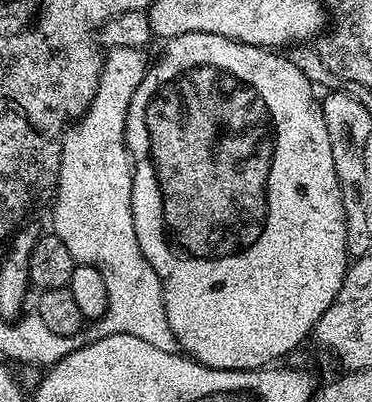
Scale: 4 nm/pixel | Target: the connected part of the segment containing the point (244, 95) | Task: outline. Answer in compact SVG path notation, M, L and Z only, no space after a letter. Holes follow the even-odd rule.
M194 32L193 34L181 34L180 36L172 36L166 41L167 49L159 56L159 61L152 63L148 67L145 78L141 78L141 86L137 86L137 90L133 94L133 102L129 102L129 110L127 111L127 149L131 152L131 162L135 177L133 178L133 194L131 195L131 204L151 204L151 200L155 200L155 204L163 204L163 222L155 224L155 228L163 228L163 232L137 232L137 242L141 242L141 254L145 254L145 258L149 262L149 266L153 266L153 270L157 270L159 281L163 287L163 291L167 298L167 307L165 314L169 318L169 326L173 326L173 334L179 339L179 347L191 359L196 360L198 364L204 364L210 368L242 368L244 370L258 370L274 365L282 356L287 356L303 339L312 335L315 323L323 317L325 310L329 310L329 306L337 298L337 294L343 285L343 279L349 267L349 253L347 251L347 223L339 221L339 224L323 224L327 220L327 208L335 208L335 210L343 207L343 194L339 191L339 179L337 178L337 170L333 162L333 146L329 146L329 130L325 126L325 118L323 117L323 105L320 97L315 97L315 92L311 89L311 80L294 64L291 60L283 57L284 53L279 50L269 48L258 48L257 46L249 46L245 42L237 42L225 38L221 34L201 34ZM141 110L145 110L145 118L147 118L147 132L141 131ZM275 148L275 172L273 175L265 176L267 172L267 158L271 156L271 150ZM251 244L259 244L259 282L257 282L257 252L251 252Z

